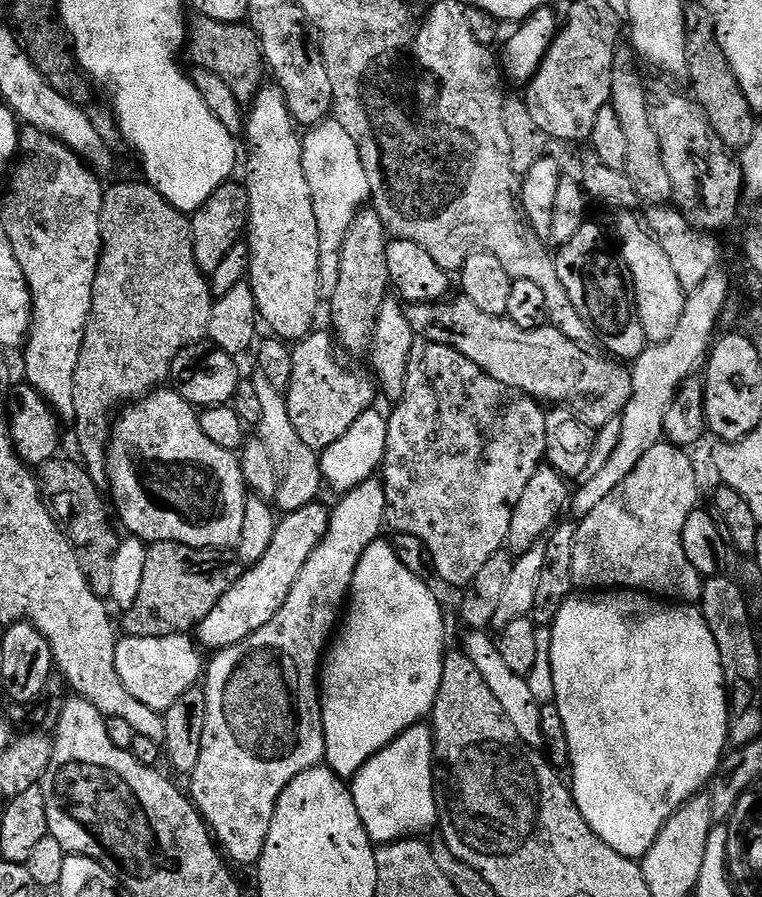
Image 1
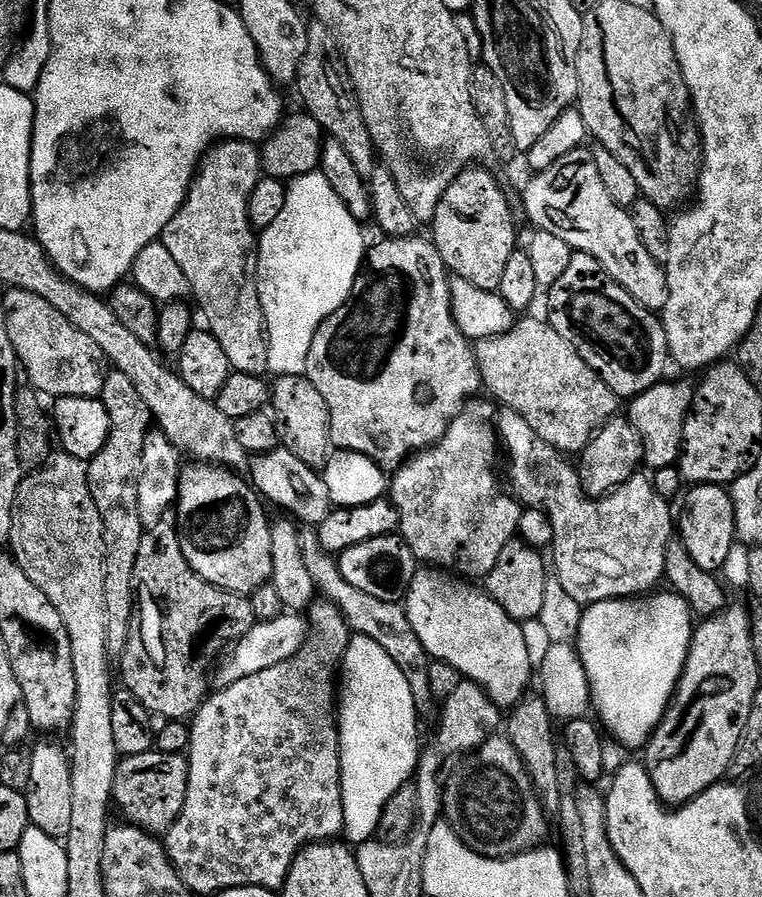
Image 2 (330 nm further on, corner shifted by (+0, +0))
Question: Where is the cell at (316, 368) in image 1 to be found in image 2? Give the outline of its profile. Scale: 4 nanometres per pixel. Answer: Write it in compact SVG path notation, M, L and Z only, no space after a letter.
M420 234L410 236L393 236L391 238L380 238L376 245L367 249L364 257L364 266L356 276L354 290L350 298L314 334L310 342L310 354L306 358L306 375L314 386L318 386L322 398L326 398L326 406L330 410L330 438L333 449L342 452L357 452L366 458L373 460L379 468L395 470L410 456L424 451L432 444L437 444L446 434L446 430L452 424L452 420L464 407L466 401L477 391L481 391L480 371L476 365L476 353L473 345L458 330L458 326L452 317L450 306L450 290L448 282L450 273L445 268L442 258L438 254L435 244L431 239L420 237Z

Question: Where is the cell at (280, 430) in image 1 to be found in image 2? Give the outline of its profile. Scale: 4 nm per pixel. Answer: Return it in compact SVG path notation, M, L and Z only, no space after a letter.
M224 140L212 145L200 161L196 176L192 179L184 205L170 218L164 228L162 243L170 255L182 266L191 295L200 303L207 331L218 338L226 358L230 358L233 372L264 376L268 372L268 334L264 331L264 315L256 285L258 259L258 232L248 217L250 194L258 186L262 175L262 152L255 143L247 140Z

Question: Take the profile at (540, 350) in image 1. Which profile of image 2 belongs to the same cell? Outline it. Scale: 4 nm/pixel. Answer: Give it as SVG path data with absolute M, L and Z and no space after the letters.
M528 318L517 319L516 325L506 334L475 341L476 365L483 391L488 391L498 403L504 404L500 406L507 411L517 412L528 423L530 430L534 430L542 442L554 446L557 452L579 454L617 415L618 398L610 386L606 386L606 382L602 382L602 378L590 370L590 366L586 366L586 362L582 362L578 350L574 350L574 346L570 346L570 342L566 342L558 330L551 328L543 319L524 319Z

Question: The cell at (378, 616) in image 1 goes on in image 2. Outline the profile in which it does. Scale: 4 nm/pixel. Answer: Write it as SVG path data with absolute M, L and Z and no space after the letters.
M353 635L346 646L346 654L344 655L342 667L338 673L338 727L340 730L342 810L344 811L344 830L342 836L349 845L359 846L366 844L375 837L378 822L382 820L382 810L386 806L386 802L390 802L390 798L394 798L394 794L398 794L398 790L406 787L409 781L415 777L416 767L420 765L420 754L422 751L420 732L416 729L416 716L418 717L416 699L414 698L414 694L410 694L410 682L406 682L406 674L402 674L398 662L394 662L394 658L390 658L390 654L386 654L386 650L382 650L382 646L378 646L378 642L374 638Z

